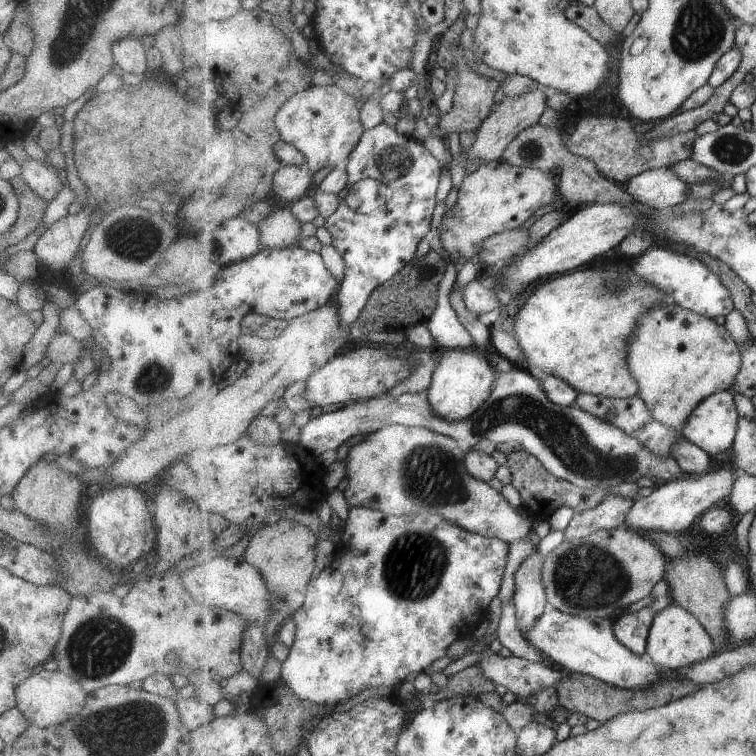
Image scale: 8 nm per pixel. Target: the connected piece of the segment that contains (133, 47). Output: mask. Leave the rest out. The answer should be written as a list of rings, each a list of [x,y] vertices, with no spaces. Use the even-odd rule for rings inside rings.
[[[124,38],[114,42],[111,50],[114,64],[122,69],[122,72],[137,75],[147,73],[147,50],[142,46],[141,40]]]

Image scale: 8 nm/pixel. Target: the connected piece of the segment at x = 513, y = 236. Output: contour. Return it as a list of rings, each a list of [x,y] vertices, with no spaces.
[[[520,228],[510,230],[501,234],[496,234],[486,240],[482,246],[484,250],[480,252],[483,263],[495,266],[502,260],[514,258],[522,248],[528,248],[530,244],[530,228]]]

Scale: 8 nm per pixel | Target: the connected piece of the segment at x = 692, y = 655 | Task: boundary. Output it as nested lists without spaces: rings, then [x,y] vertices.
[[[674,604],[657,614],[650,632],[647,652],[656,664],[678,671],[686,666],[693,666],[696,662],[707,660],[715,655],[716,651],[718,651],[718,646],[714,638],[710,636],[710,632],[706,630],[701,620],[696,618],[690,610]]]

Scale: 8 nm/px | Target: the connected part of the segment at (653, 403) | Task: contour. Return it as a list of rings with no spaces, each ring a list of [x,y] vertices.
[[[675,301],[658,304],[652,312],[644,314],[638,322],[638,328],[630,342],[630,370],[640,382],[640,397],[649,404],[652,415],[662,422],[684,431],[686,422],[706,398],[714,394],[731,390],[736,384],[736,378],[742,370],[744,356],[742,355],[741,344],[736,342],[734,334],[730,334],[727,326],[716,323],[716,320],[699,314],[694,310],[683,308]]]

